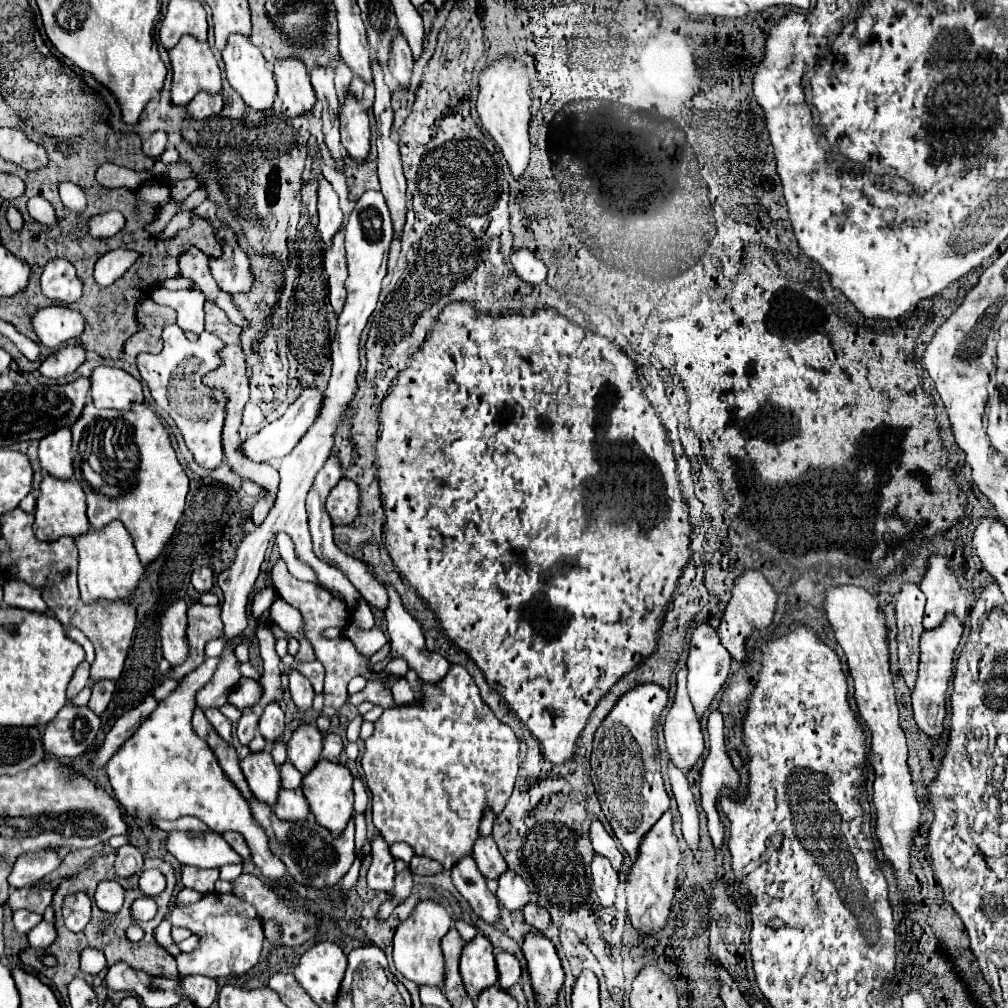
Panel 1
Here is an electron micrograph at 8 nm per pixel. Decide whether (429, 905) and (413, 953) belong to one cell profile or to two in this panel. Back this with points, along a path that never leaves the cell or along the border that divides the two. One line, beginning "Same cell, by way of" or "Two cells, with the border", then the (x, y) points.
Same cell, by way of (421, 943)

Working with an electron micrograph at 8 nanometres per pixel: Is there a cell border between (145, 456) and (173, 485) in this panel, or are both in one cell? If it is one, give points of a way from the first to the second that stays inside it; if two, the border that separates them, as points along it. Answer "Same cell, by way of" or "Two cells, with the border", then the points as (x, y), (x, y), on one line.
Same cell, by way of (174, 484)

